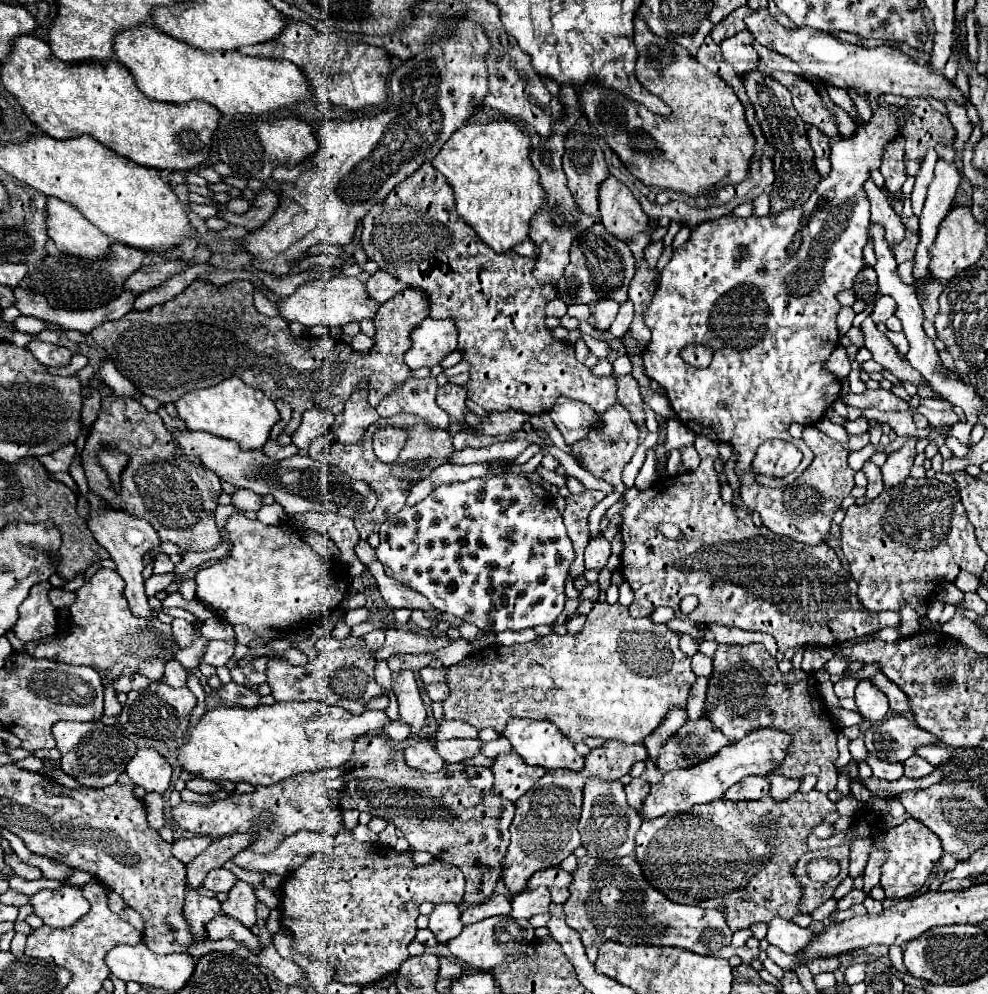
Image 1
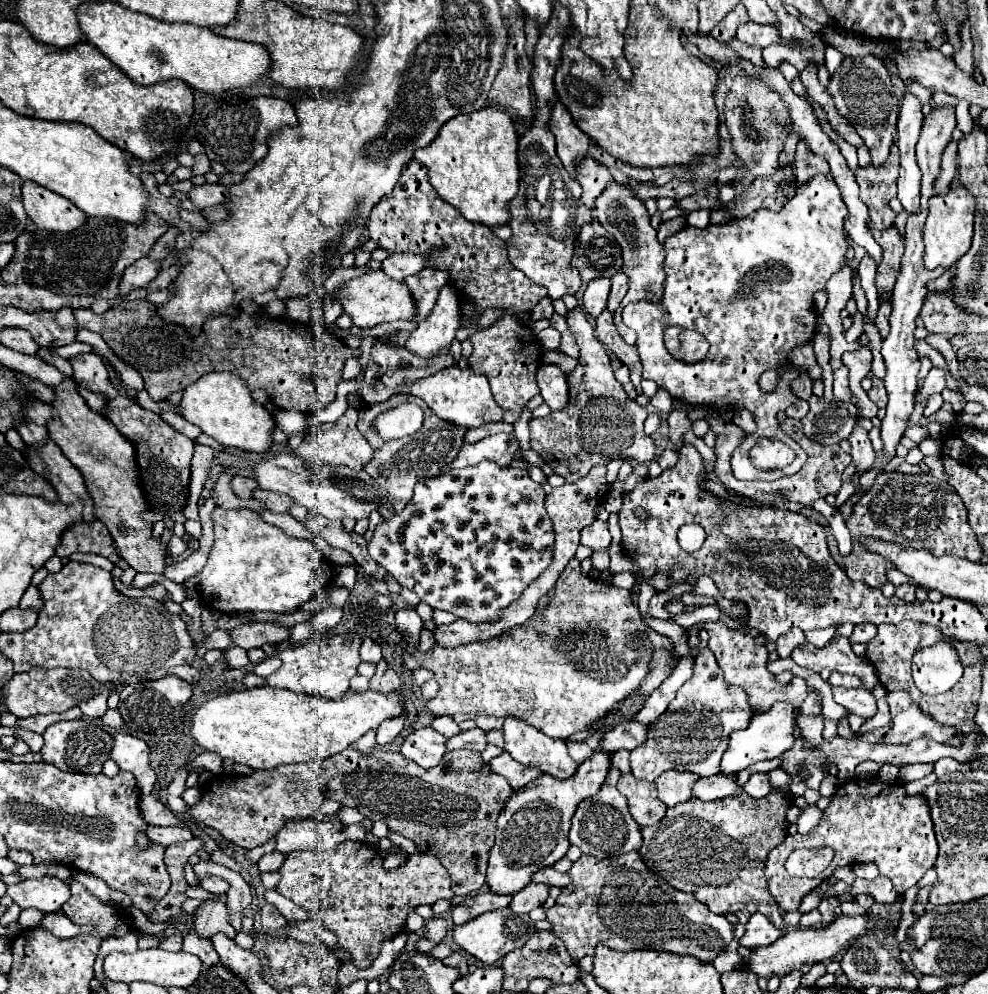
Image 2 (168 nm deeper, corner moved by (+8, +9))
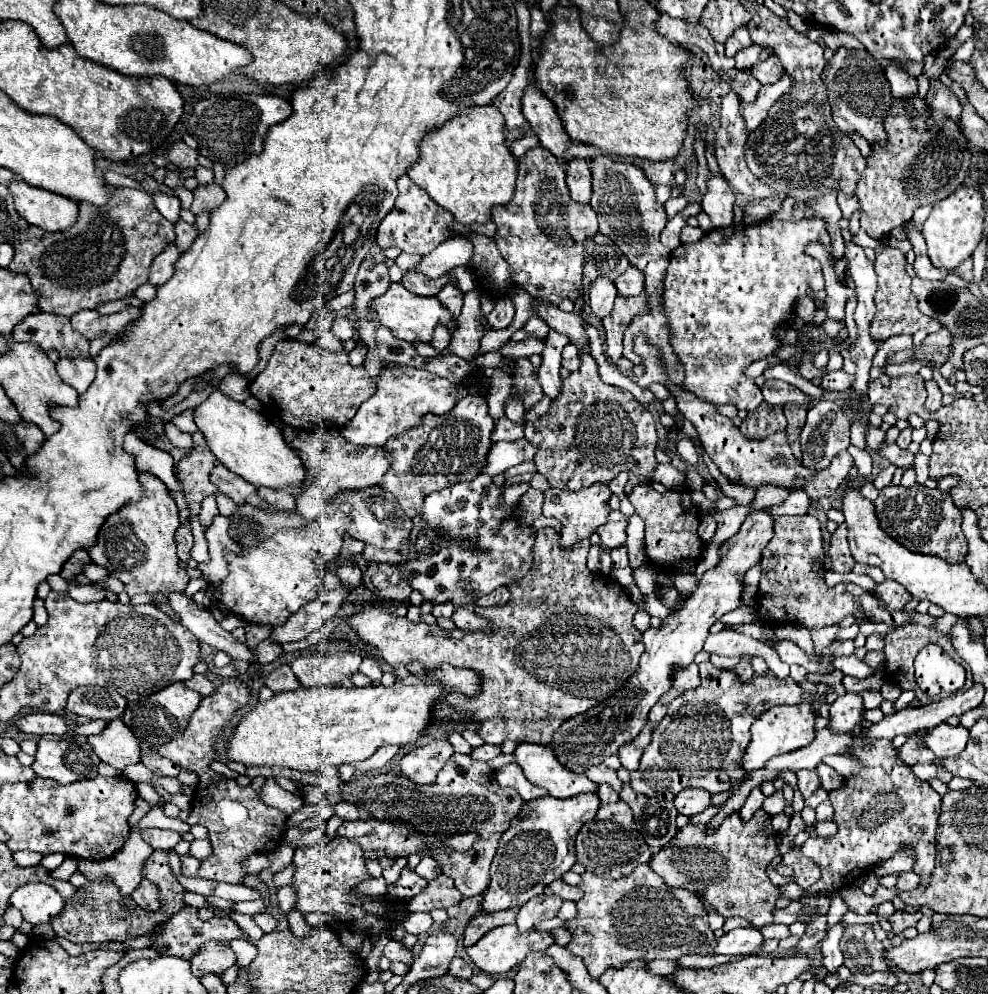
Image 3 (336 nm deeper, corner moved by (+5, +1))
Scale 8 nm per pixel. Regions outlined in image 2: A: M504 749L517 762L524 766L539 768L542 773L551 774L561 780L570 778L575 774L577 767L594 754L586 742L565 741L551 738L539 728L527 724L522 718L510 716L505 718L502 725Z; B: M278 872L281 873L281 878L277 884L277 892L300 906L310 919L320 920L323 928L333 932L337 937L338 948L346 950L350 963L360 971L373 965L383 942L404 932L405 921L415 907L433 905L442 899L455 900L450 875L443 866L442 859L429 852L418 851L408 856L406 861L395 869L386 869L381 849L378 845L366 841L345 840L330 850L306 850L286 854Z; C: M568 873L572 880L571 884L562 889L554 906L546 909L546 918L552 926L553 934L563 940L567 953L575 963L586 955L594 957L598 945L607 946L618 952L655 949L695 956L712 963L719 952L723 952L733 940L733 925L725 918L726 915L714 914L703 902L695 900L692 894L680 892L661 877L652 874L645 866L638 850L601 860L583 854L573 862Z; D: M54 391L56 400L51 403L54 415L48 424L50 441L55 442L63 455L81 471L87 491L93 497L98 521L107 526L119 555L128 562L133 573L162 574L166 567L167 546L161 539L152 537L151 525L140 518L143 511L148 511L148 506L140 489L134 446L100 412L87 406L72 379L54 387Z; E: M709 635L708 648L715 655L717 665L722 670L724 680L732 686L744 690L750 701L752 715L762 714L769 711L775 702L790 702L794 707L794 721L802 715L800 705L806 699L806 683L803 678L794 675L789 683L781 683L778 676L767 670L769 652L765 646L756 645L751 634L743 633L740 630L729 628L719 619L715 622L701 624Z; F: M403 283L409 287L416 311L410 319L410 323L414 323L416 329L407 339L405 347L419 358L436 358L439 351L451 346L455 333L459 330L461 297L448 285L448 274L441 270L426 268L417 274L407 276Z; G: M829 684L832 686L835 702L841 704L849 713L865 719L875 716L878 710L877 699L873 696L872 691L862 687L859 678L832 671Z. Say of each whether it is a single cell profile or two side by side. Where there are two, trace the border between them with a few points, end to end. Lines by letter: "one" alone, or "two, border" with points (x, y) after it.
A: two, border (566, 741), (567, 752), (579, 764)
B: one
C: one
D: one
E: one
F: two, border (447, 285), (438, 292), (430, 312), (416, 325)
G: two, border (832, 687), (847, 688), (861, 687)

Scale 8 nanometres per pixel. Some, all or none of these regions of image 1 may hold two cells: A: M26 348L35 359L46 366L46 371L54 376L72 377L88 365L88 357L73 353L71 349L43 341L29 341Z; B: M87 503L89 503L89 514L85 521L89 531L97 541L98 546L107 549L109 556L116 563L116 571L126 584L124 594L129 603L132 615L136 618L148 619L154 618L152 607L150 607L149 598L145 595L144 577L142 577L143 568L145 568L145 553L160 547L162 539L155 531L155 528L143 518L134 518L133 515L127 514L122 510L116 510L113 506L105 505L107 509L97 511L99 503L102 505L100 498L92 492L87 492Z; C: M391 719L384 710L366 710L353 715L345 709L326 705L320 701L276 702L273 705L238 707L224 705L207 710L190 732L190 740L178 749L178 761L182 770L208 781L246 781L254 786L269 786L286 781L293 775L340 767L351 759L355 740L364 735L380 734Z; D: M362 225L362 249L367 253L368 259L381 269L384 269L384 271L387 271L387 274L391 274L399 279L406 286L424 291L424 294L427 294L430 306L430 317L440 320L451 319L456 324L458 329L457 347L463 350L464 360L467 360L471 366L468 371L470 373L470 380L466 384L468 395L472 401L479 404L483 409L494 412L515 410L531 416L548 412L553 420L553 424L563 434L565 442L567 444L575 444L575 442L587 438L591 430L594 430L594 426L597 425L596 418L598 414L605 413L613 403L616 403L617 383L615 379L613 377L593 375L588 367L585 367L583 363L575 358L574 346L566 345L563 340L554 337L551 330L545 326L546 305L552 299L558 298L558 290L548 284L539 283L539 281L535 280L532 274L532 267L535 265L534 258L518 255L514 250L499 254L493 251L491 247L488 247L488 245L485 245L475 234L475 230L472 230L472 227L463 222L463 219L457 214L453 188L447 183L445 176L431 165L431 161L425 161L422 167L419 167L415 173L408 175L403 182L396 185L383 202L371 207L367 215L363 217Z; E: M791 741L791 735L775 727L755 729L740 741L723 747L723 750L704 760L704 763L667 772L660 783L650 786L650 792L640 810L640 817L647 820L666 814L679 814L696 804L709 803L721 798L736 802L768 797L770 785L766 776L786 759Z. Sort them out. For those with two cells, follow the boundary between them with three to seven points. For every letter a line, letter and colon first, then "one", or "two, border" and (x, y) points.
A: two, border (73, 353), (70, 359), (62, 366), (46, 366)
B: one
C: one
D: two, border (547, 411), (563, 395), (581, 400), (598, 413)
E: two, border (765, 777), (758, 775), (746, 776), (732, 785), (725, 792), (724, 797)

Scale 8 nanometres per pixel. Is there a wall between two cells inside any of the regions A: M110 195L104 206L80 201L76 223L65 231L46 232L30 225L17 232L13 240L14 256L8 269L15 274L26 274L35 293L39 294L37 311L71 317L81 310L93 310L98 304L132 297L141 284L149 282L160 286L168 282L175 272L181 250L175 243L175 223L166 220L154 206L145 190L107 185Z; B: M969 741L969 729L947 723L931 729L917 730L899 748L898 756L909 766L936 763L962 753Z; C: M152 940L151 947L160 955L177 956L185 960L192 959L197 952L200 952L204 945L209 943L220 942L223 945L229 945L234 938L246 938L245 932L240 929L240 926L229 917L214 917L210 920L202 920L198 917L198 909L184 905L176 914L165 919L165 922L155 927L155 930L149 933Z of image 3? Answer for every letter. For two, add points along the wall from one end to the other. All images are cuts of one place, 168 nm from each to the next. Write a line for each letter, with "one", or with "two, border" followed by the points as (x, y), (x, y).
A: two, border (174, 242), (169, 243), (151, 262), (148, 273), (149, 281)
B: two, border (927, 729), (923, 742), (937, 759)
C: one

